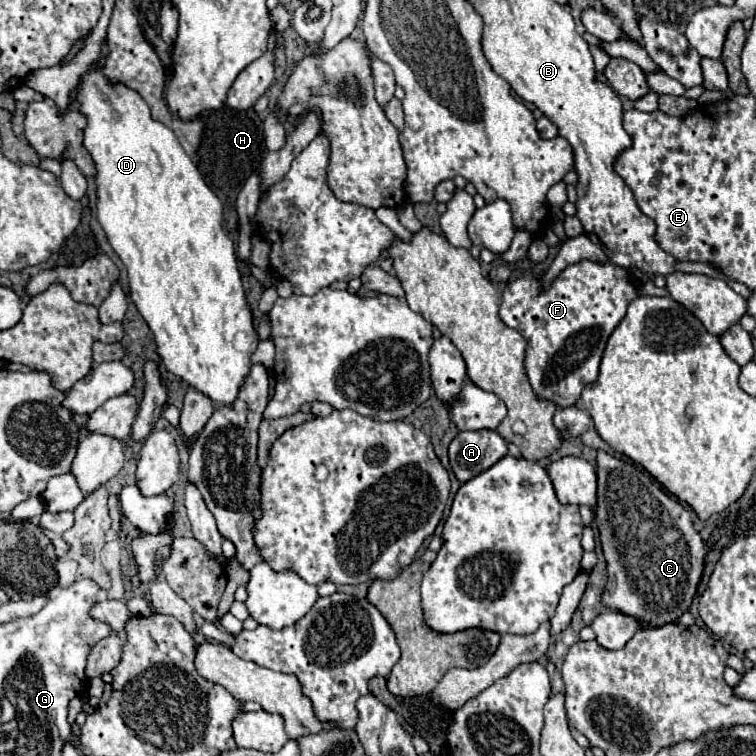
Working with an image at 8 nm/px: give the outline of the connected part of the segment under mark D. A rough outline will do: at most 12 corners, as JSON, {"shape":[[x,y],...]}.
{"shape":[[97,69],[97,221],[163,367],[233,405],[259,337],[223,205]]}

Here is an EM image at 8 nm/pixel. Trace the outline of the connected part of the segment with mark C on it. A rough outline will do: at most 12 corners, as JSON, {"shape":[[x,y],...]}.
{"shape":[[597,451],[603,603],[689,609],[705,545],[633,461]]}

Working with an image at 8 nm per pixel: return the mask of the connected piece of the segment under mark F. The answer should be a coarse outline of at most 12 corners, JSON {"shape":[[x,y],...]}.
{"shape":[[625,267],[523,275],[499,315],[533,391],[575,405],[639,297]]}

